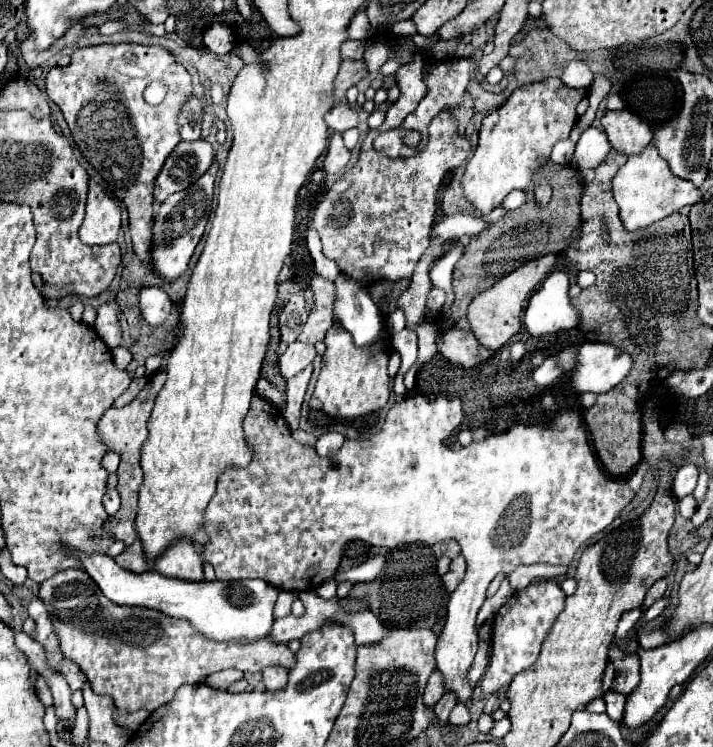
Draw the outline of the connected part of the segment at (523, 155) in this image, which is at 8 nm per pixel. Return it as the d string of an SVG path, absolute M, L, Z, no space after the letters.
M553 77L515 89L497 111L483 119L477 149L461 179L463 195L477 215L489 215L511 191L525 189L531 183L533 173L549 159L553 145L569 137L577 123L575 107L583 97L587 97L587 89L571 89Z

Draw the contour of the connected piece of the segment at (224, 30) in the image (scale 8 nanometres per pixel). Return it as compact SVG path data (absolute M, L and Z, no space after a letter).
M215 23L209 27L209 31L203 35L205 47L215 55L227 55L233 49L233 33L227 25Z

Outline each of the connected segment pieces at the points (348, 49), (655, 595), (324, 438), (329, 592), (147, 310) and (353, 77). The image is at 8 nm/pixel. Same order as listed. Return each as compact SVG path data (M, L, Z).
M345 41L341 45L341 57L343 59L363 59L365 41Z
M659 579L649 591L647 591L647 595L645 595L645 601L643 601L643 611L647 611L655 601L659 601L663 595L665 595L665 589L667 589L667 581L665 579Z
M325 433L317 439L315 449L317 449L319 457L333 457L339 451L339 447L343 445L343 441L345 441L345 437L341 433Z
M329 579L329 581L325 581L323 585L319 585L319 587L315 589L315 593L317 593L319 597L323 597L323 599L331 599L331 597L337 593L337 583L335 583L335 579Z
M143 287L139 291L139 309L141 309L143 319L149 325L157 327L165 323L165 319L169 317L173 309L173 301L161 287Z
M343 61L341 69L339 69L337 77L335 77L335 85L333 85L335 103L339 103L345 97L347 89L357 85L365 75L367 75L365 61Z

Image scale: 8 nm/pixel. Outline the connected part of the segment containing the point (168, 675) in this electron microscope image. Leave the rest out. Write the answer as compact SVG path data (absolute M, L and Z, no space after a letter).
M77 569L59 571L51 579L41 583L39 597L45 601L49 617L55 623L63 655L69 659L75 659L77 665L85 671L91 683L91 689L97 695L113 697L115 707L119 711L135 713L139 709L145 709L153 713L157 707L167 705L175 697L181 685L201 683L207 675L223 671L223 669L239 669L243 673L261 673L265 667L273 667L273 665L279 665L285 669L291 669L295 665L295 653L289 651L285 643L275 643L269 637L263 641L255 641L251 645L213 643L199 637L199 633L191 629L191 625L179 619L167 617L161 611L147 609L147 607L115 605L113 601L107 601L103 593L99 593L99 587L95 585L95 581L91 581L91 577L87 577L87 573Z

